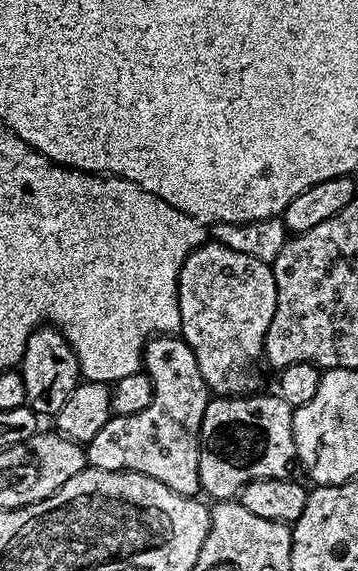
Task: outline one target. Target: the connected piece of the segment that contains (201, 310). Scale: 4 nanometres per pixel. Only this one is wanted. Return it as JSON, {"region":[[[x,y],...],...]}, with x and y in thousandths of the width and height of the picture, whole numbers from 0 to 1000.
{"region":[[[573,424],[517,452],[500,482],[500,548],[506,594],[539,613],[561,662],[603,695],[679,690],[693,685],[701,643],[735,623],[751,564],[774,536],[774,494],[765,468],[645,438],[603,424]]]}

